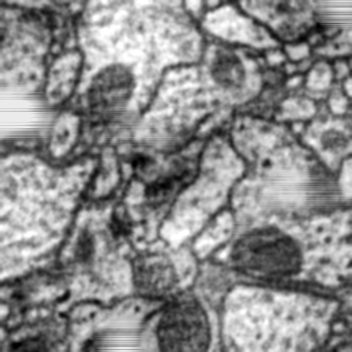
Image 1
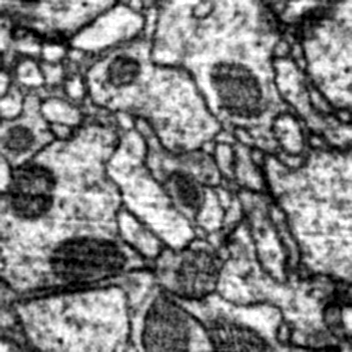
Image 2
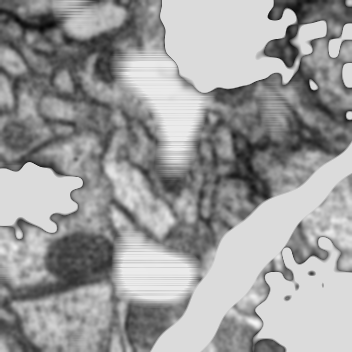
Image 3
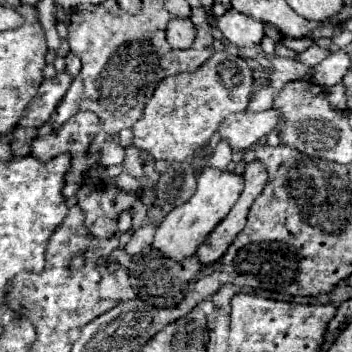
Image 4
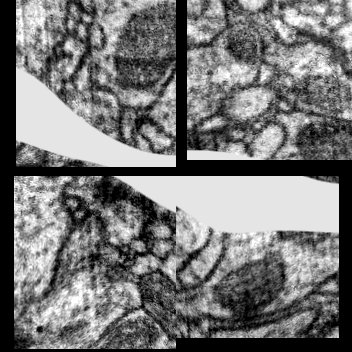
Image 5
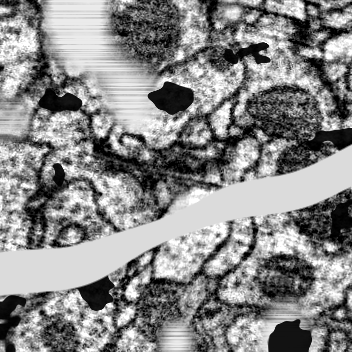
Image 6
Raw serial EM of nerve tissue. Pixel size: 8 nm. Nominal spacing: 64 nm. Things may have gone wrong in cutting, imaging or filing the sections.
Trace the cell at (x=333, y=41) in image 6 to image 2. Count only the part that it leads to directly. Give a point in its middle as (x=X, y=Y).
(x=26, y=73)

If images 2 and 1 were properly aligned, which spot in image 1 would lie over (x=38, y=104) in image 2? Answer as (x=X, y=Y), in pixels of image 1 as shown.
(x=313, y=104)

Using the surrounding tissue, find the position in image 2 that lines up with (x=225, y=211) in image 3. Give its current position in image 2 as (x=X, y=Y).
(x=250, y=229)

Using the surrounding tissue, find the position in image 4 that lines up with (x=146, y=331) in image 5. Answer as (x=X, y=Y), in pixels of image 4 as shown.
(x=136, y=323)

